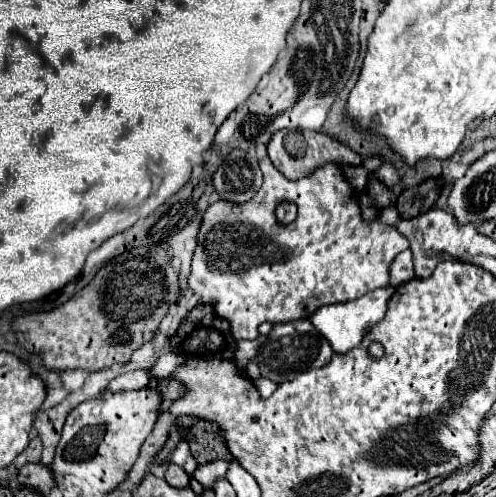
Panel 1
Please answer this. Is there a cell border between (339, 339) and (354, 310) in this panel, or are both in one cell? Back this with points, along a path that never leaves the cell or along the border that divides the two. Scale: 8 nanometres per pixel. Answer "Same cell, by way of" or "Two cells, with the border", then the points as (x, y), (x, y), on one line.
Same cell, by way of (347, 337)

